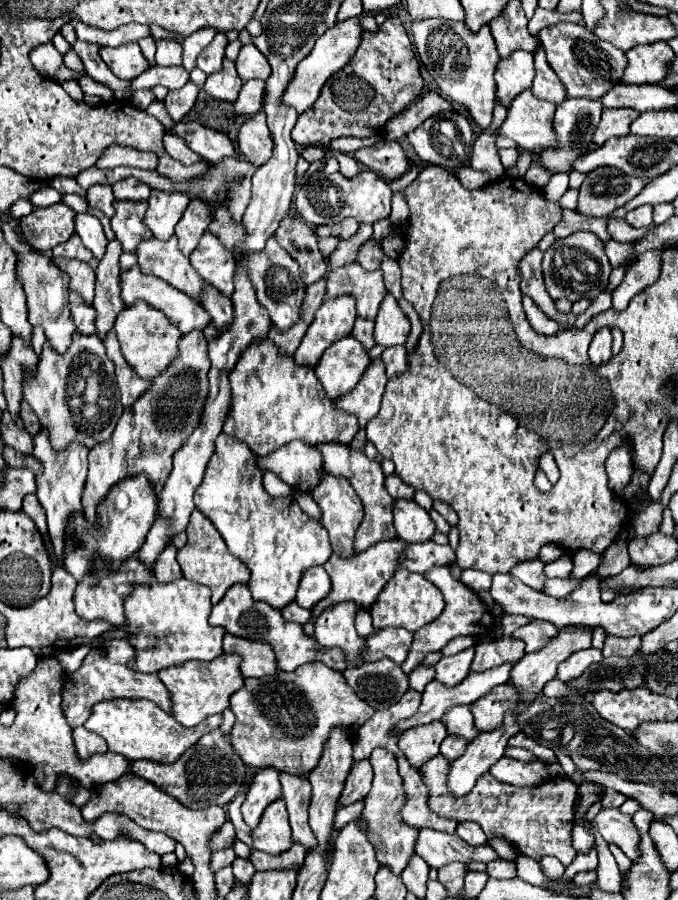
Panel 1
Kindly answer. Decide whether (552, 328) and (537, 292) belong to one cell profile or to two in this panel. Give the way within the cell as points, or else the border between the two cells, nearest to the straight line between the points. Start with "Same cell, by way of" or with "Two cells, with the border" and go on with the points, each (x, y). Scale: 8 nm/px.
Two cells, with the border (523, 296), (531, 298), (532, 302), (550, 320), (558, 322), (560, 326), (563, 326), (563, 329)

